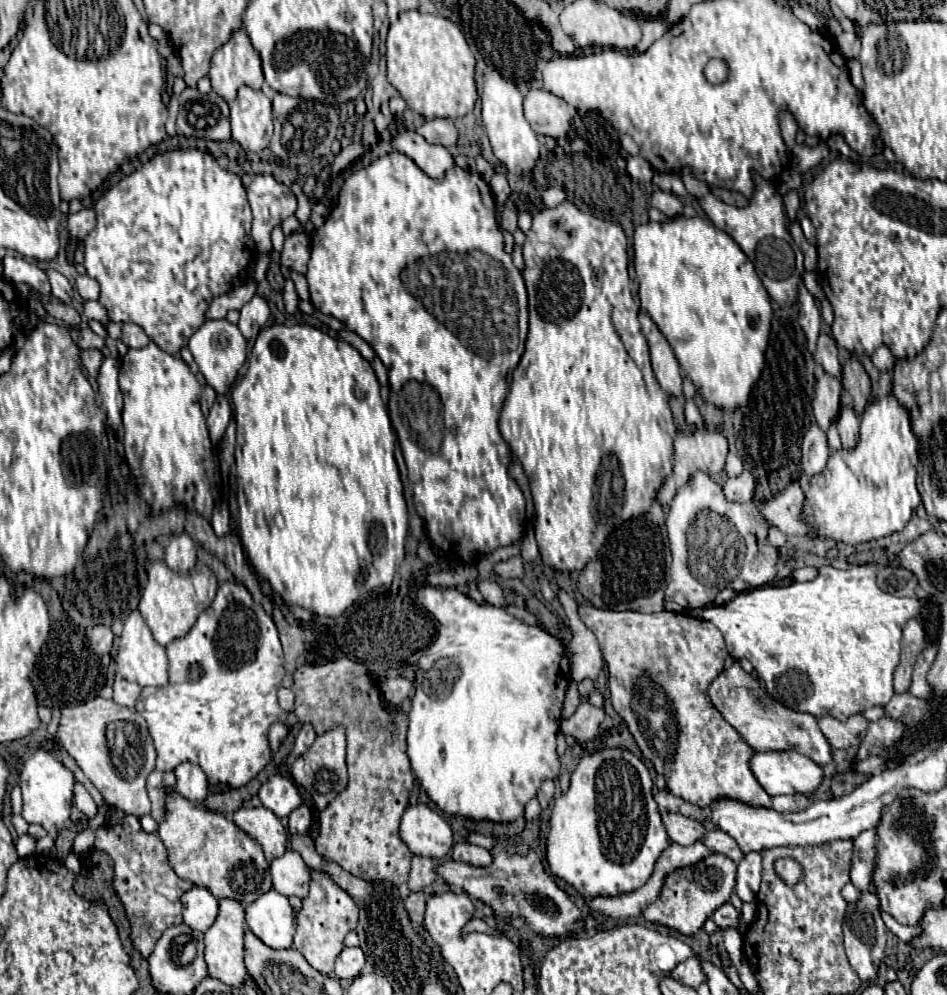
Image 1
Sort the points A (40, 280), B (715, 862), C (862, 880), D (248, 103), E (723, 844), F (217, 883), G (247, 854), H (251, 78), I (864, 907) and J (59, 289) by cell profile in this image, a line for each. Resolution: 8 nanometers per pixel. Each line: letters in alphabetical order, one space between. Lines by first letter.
A
B
C
D
E
F G
H
I
J

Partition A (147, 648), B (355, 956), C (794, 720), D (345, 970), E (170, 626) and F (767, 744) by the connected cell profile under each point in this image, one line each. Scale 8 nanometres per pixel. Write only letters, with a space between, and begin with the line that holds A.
A
B D
C F
E

